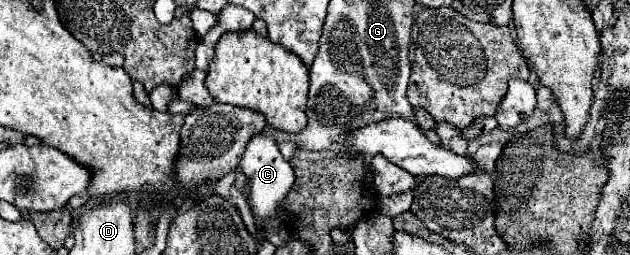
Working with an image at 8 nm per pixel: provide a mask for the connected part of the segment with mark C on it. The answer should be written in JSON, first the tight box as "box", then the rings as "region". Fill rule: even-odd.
{"box":[240,135,294,223],"region":[[[256,135],[252,137],[252,141],[246,145],[246,151],[242,155],[240,161],[240,169],[246,177],[246,201],[252,209],[252,215],[256,219],[260,219],[262,223],[266,223],[272,217],[278,217],[278,209],[280,209],[280,201],[288,195],[292,183],[294,183],[294,171],[290,167],[288,161],[284,161],[284,157],[278,151],[278,145],[272,137],[268,135]]]}

